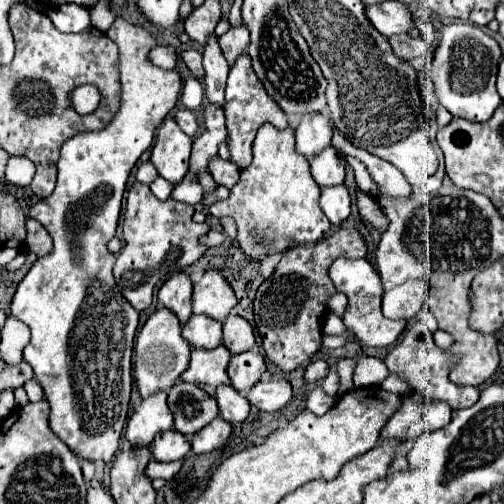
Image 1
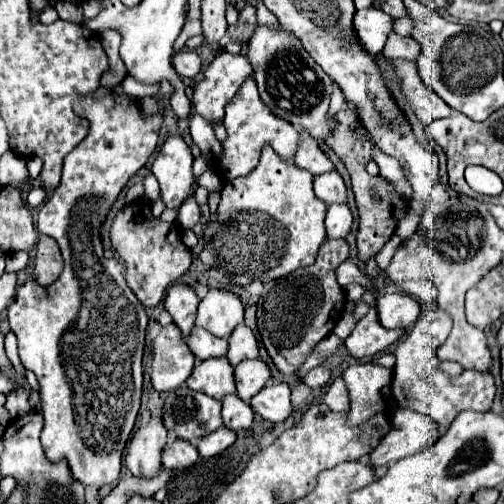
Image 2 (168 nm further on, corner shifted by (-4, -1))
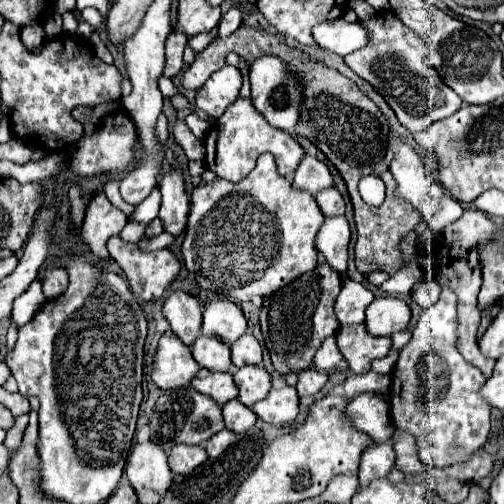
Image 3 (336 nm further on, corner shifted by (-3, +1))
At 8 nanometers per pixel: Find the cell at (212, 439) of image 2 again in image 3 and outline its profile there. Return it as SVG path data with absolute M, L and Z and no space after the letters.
M222 430L222 432L214 434L204 446L206 446L206 452L208 452L210 458L218 458L234 440L236 440L236 434L234 434L234 432Z

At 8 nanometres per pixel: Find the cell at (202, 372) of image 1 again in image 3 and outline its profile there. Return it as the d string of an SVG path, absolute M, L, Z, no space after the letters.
M200 368L190 384L198 392L214 398L218 404L226 404L238 396L238 388L228 372L206 372L206 368Z

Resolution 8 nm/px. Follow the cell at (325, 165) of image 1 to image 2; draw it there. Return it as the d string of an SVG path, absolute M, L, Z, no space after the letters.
M333 170L331 174L321 174L313 182L315 182L315 196L323 200L327 206L347 202L347 188L337 170Z

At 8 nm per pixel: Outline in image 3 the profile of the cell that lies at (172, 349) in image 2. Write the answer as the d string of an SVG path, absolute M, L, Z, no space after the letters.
M164 334L160 338L152 368L152 380L160 390L174 390L190 384L198 370L200 366L186 344L174 334Z

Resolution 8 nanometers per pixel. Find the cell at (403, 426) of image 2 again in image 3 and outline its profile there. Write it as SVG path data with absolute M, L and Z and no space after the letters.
M392 436L390 440L382 442L382 444L372 444L364 454L362 454L362 462L360 462L360 486L368 486L372 480L376 478L384 478L388 476L390 468L394 466L396 460L396 452L394 452L394 442L396 438Z

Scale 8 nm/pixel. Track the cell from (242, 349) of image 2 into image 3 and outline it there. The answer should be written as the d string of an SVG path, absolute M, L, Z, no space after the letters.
M252 332L242 334L232 346L232 364L234 366L244 366L244 364L262 364L262 348L258 340L252 336Z

